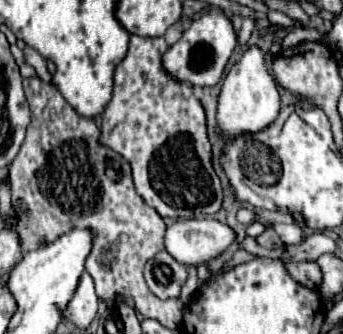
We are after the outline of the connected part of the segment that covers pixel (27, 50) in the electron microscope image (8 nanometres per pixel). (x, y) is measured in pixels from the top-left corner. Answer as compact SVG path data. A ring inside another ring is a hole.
M25 46L23 53L24 60L36 70L37 76L42 78L44 82L50 83L52 81L52 74L46 68L46 60L29 46Z

